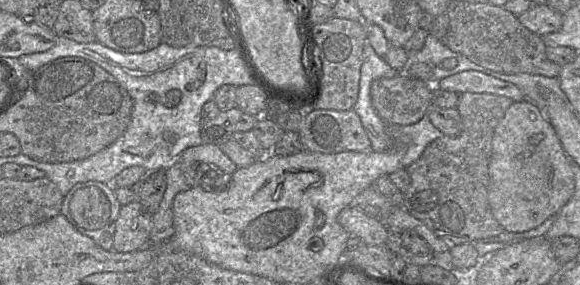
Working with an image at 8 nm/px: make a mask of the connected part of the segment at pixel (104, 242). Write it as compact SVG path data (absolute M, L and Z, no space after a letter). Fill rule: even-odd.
M89 181L78 183L64 196L61 214L81 234L91 238L104 250L113 250L115 224L121 204L116 198L112 184Z

